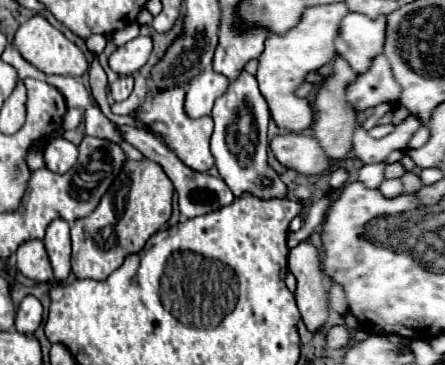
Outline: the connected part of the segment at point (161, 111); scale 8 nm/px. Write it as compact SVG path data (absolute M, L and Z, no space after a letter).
M168 87L168 89L156 89L150 93L150 107L148 109L138 109L136 113L132 113L138 121L142 121L154 135L158 133L164 143L168 145L168 149L172 149L176 153L176 157L188 165L190 169L198 171L198 173L206 173L214 161L212 161L212 153L208 149L210 143L210 135L212 135L212 119L210 117L200 117L200 119L190 119L184 113L184 87Z

